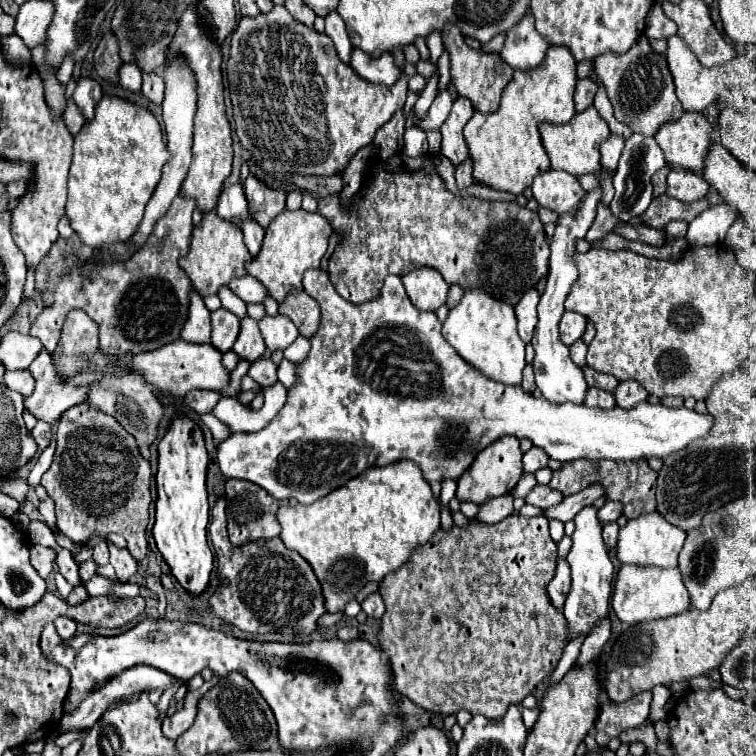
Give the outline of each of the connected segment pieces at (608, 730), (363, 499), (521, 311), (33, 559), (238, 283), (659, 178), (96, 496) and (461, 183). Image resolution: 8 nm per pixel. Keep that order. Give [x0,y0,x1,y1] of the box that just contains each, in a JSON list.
[[596,691,652,747],[278,459,440,613],[516,287,540,343],[30,543,54,577],[228,275,268,303],[652,165,672,197],[42,403,150,561],[456,157,476,189]]

